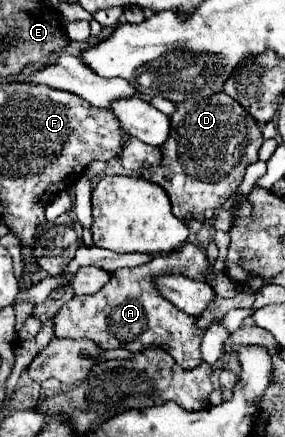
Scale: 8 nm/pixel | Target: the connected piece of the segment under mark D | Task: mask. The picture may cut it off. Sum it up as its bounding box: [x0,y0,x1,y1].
[142,92,264,220]

